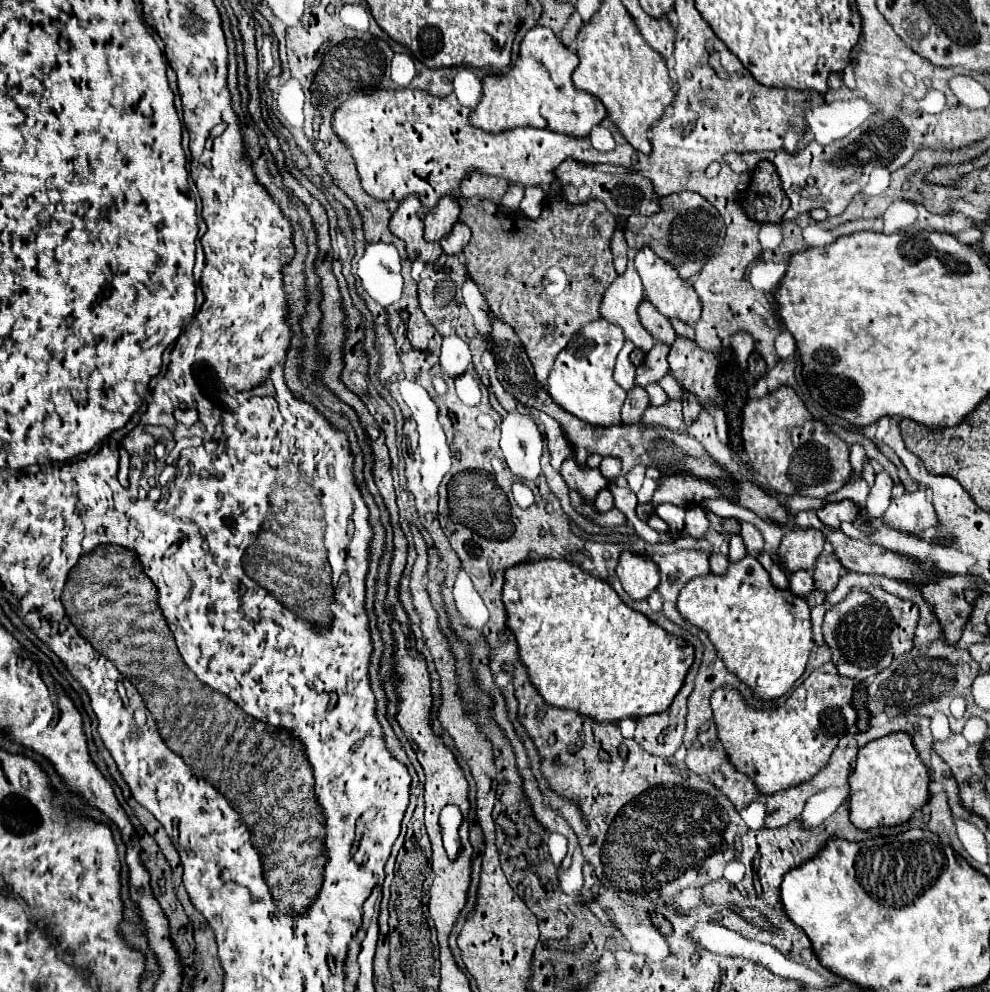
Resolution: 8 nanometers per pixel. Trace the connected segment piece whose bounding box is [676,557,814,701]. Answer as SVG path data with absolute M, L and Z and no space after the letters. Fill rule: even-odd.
M744 557L738 563L730 563L728 571L722 577L710 573L692 579L680 591L676 607L678 613L688 623L692 623L694 627L698 627L708 635L710 643L714 645L718 657L724 661L726 669L734 673L740 681L744 681L754 693L754 697L760 701L774 701L782 697L794 685L794 681L804 673L808 655L814 649L808 603L790 591L780 591L772 587L764 567L750 557Z

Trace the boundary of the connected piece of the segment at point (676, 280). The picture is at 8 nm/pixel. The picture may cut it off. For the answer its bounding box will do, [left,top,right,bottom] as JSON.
[634,247,700,325]

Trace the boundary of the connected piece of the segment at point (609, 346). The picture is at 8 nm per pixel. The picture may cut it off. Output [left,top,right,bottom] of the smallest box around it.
[546,319,626,427]

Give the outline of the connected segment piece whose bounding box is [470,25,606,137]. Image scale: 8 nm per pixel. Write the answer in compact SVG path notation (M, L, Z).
M532 27L520 43L520 53L516 63L504 75L488 75L482 81L482 99L476 109L470 113L470 125L476 129L484 129L488 133L502 133L516 127L534 127L534 129L550 129L570 137L586 137L590 129L602 123L606 117L606 107L592 95L574 89L572 71L578 67L578 57L574 51L566 49L560 39L548 27Z

